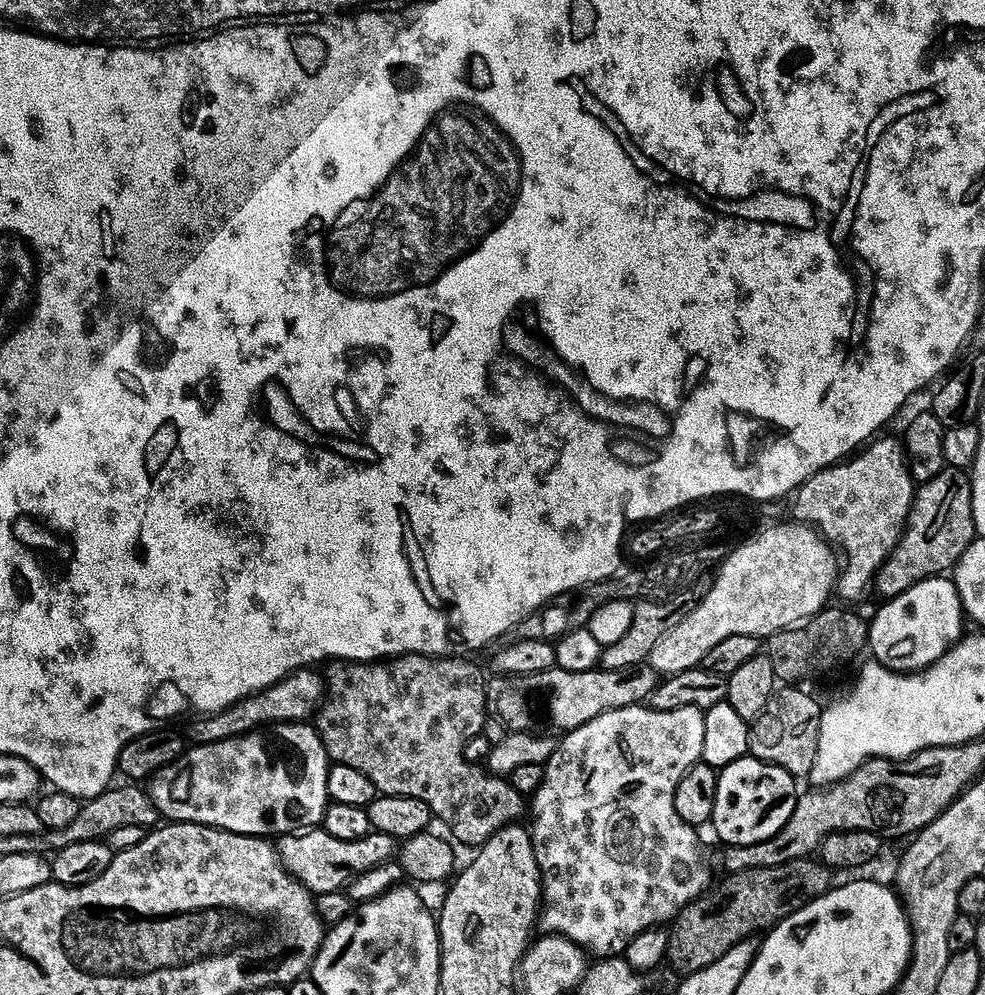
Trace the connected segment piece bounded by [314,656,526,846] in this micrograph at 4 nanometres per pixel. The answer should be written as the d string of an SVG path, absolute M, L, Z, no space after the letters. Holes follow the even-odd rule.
M398 656L387 662L371 664L329 663L326 699L315 717L314 727L326 746L332 764L345 764L366 774L366 778L374 782L379 795L408 792L406 798L418 798L418 802L426 802L426 806L432 804L430 810L436 808L433 817L452 831L451 839L457 845L481 846L507 824L525 819L526 800L507 779L497 778L483 767L475 768L464 757L464 747L483 733L484 724L490 718L486 676L480 673L478 665L470 661L468 658ZM368 676L372 676L372 688L380 684L380 692L384 692L384 700L380 700L384 720L408 720L408 724L368 724Z

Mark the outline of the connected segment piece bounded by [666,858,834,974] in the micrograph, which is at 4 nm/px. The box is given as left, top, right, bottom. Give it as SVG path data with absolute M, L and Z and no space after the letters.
M816 858L731 873L724 878L728 880L721 884L719 881L676 917L670 928L667 963L672 963L680 974L714 966L718 958L726 958L743 940L759 937L765 930L781 924L787 916L805 908L811 900L831 892L832 876L833 869Z

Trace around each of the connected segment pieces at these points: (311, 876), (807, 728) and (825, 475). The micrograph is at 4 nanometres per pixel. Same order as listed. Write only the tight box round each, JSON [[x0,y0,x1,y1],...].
[[278,830,398,896],[749,686,823,778],[794,439,918,604]]

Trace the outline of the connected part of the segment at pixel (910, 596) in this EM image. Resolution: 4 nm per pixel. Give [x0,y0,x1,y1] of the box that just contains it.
[868,578,966,674]

